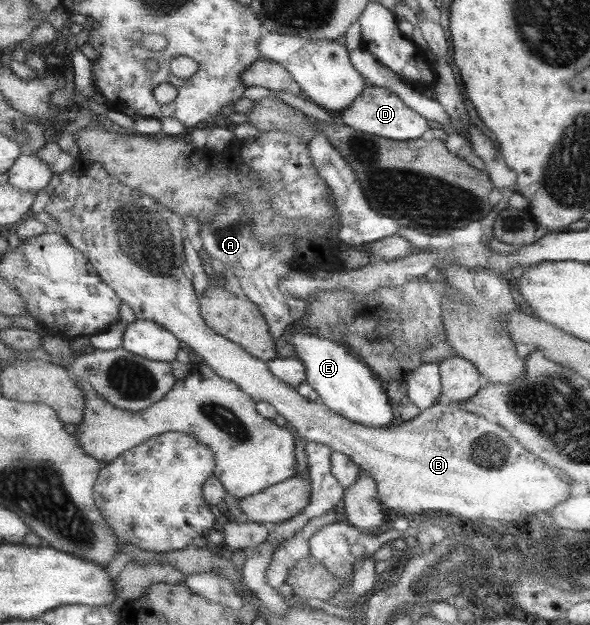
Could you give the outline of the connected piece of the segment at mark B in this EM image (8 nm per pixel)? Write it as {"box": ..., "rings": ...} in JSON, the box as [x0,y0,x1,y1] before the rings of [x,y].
{"box":[45,156,573,528],"rings":[[[78,156],[73,169],[55,175],[46,190],[51,196],[51,204],[45,212],[58,222],[61,226],[60,233],[71,245],[88,256],[99,276],[129,305],[136,321],[155,321],[170,329],[185,348],[195,350],[202,362],[210,365],[219,376],[238,384],[256,403],[265,401],[272,404],[297,436],[309,443],[330,446],[333,451],[349,456],[361,470],[367,471],[378,482],[381,503],[395,510],[398,515],[455,514],[462,520],[482,518],[503,528],[511,528],[530,514],[552,511],[573,496],[572,484],[563,482],[551,465],[527,451],[515,436],[489,415],[477,416],[477,413],[467,412],[461,406],[443,406],[437,403],[410,421],[396,422],[387,427],[372,427],[341,416],[321,401],[310,401],[291,385],[279,380],[271,372],[269,363],[253,356],[235,341],[221,336],[204,320],[200,310],[201,295],[185,273],[185,221],[181,220],[181,216],[171,212],[171,208],[165,204],[160,204],[155,196],[148,196],[139,188],[131,188],[109,176],[103,163]]]}

